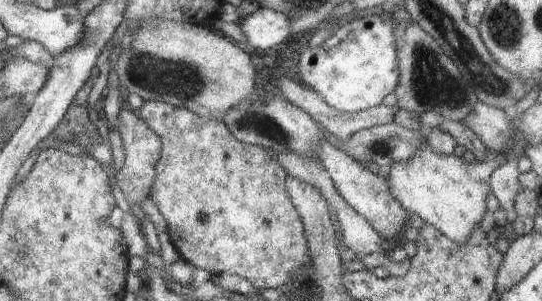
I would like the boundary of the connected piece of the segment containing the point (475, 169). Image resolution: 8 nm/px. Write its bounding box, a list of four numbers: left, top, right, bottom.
[384,145,507,243]

